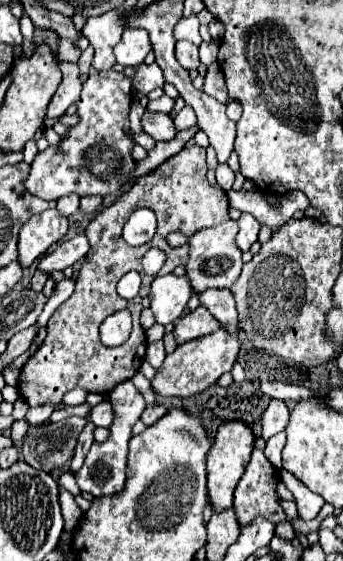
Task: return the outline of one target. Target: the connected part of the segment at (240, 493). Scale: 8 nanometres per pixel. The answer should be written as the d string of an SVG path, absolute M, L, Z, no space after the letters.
M253 450L251 462L237 484L235 490L235 514L239 524L247 524L247 520L255 516L267 516L273 524L287 520L283 508L279 506L279 496L275 492L277 472L265 458L263 450Z

